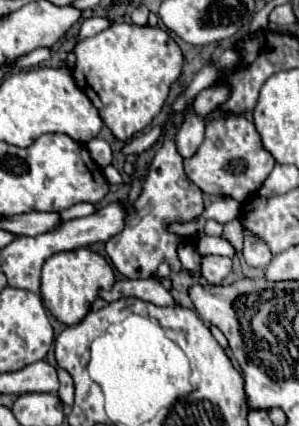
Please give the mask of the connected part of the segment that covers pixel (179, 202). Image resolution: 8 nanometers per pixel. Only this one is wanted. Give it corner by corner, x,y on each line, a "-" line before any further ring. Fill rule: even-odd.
168,126
166,140
150,164
150,178
146,178
142,184
142,194
126,214
124,230
106,242
106,254
112,260
114,268
126,278
152,278
162,262
168,262
172,272
182,272
177,246
185,238
169,232
168,228
172,222
190,222
198,218
202,210
202,190
186,176
182,158
176,152
174,128
-
156,239
160,239
157,242
160,246
154,246

